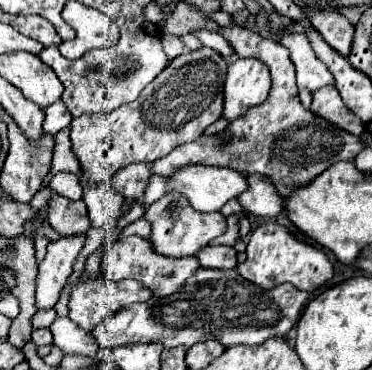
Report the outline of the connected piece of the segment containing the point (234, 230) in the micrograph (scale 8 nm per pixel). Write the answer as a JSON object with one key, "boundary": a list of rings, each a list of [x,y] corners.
{"boundary":[[[236,214],[228,216],[228,228],[226,232],[214,240],[214,244],[228,244],[234,246],[234,242],[240,238],[240,218]]]}

